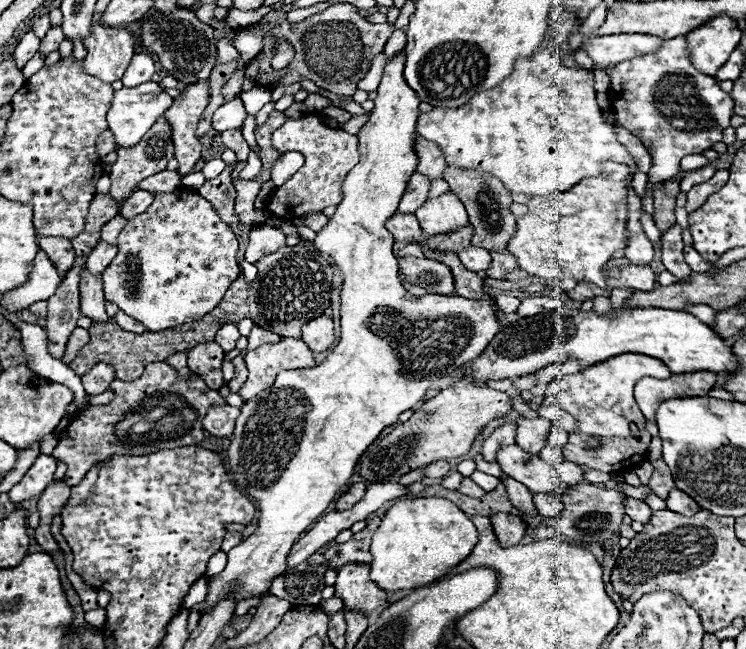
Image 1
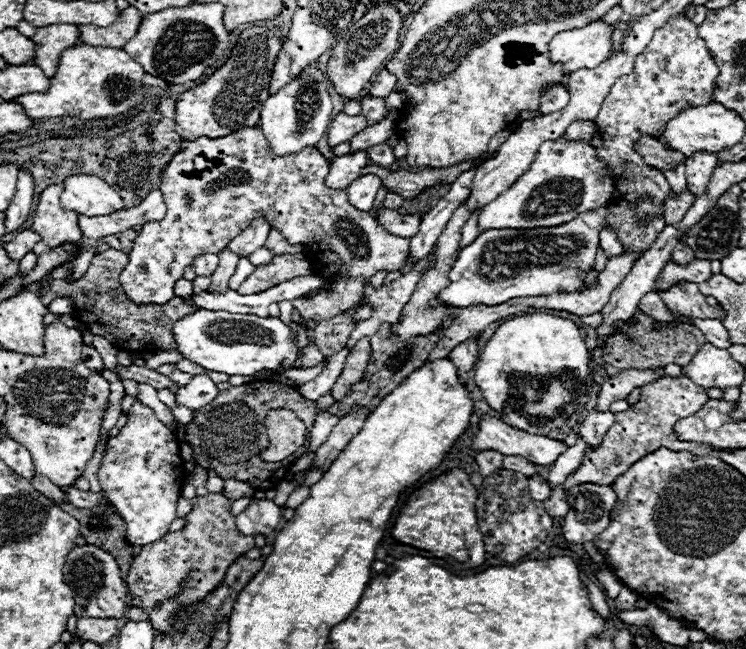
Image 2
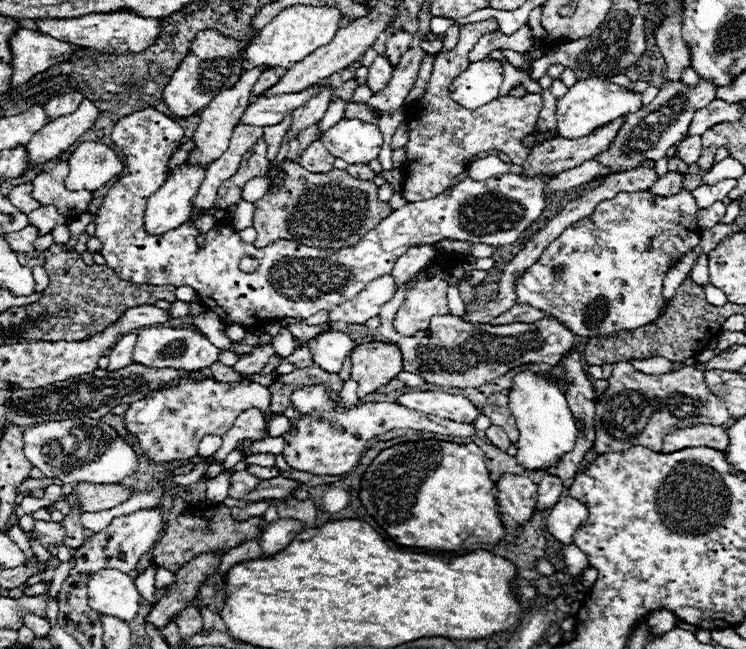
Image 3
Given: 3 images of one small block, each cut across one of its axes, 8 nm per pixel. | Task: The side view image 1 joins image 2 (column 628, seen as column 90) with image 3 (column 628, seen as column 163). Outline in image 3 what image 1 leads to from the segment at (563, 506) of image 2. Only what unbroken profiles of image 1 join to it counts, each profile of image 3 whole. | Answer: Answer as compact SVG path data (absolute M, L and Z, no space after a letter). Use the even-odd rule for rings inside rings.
M630 362L612 364L612 376L608 378L608 390L598 396L594 430L596 440L592 450L596 454L622 452L632 446L646 446L654 452L662 452L664 436L698 424L722 426L728 422L728 410L708 390L704 372L684 366L672 374L644 374L632 368Z

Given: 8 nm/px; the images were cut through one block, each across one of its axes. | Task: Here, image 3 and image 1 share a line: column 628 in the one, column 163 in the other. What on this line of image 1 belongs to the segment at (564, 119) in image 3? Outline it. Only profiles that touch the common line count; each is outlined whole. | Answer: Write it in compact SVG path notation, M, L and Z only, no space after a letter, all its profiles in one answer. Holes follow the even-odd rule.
M146 82L136 88L122 88L114 94L112 106L108 110L108 130L112 130L114 140L120 148L130 148L140 142L140 138L152 128L152 124L172 106L174 98L170 98L160 84Z

